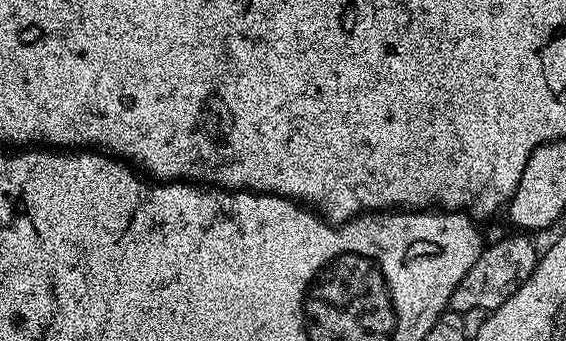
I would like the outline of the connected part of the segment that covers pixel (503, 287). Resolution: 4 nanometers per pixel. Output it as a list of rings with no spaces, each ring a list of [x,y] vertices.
[[[520,231],[513,234],[513,237],[504,237],[493,245],[485,244],[481,248],[474,267],[470,267],[466,275],[462,275],[462,283],[458,283],[458,287],[454,287],[450,295],[448,309],[451,312],[464,314],[466,311],[474,311],[474,307],[489,311],[497,309],[499,305],[506,303],[506,299],[510,299],[510,295],[514,295],[514,291],[518,291],[522,283],[526,283],[526,279],[530,279],[538,260],[538,248],[528,238],[531,236]]]

